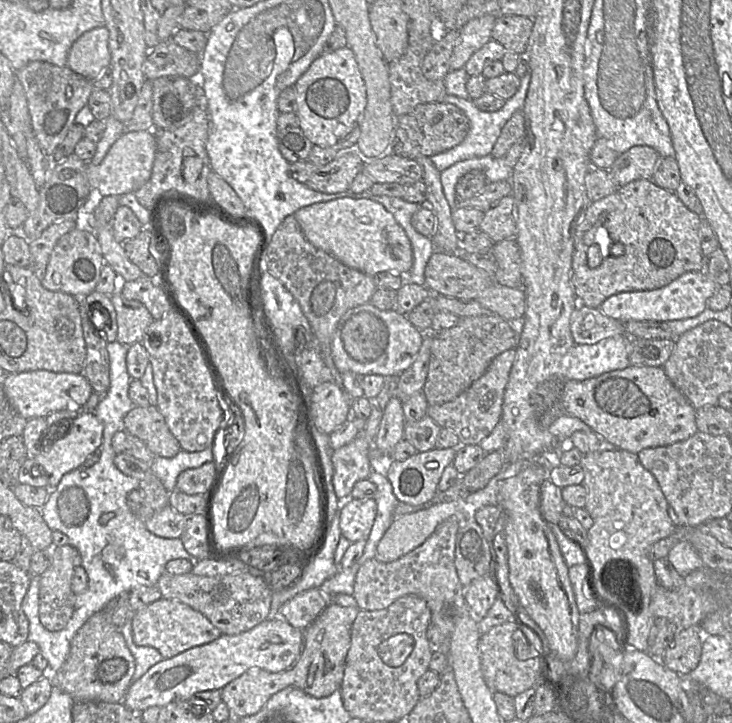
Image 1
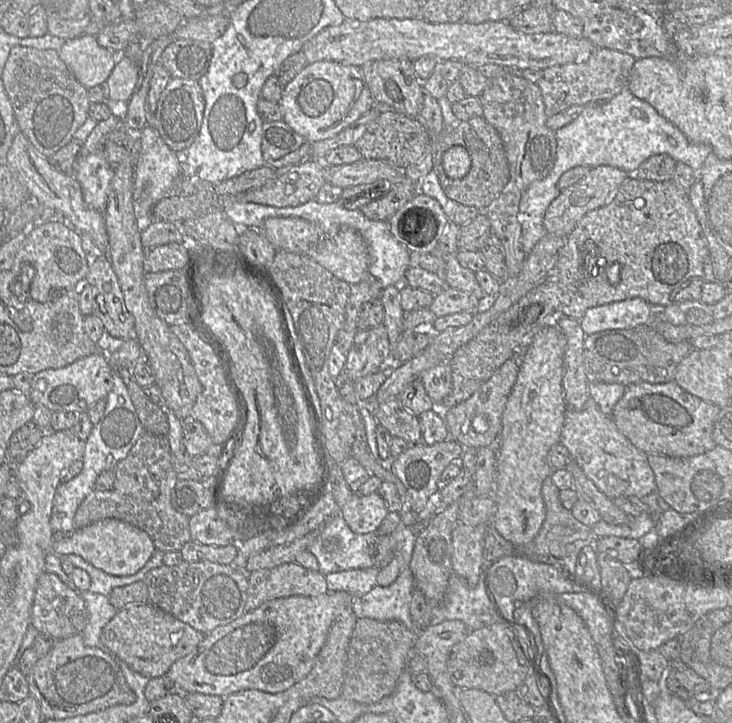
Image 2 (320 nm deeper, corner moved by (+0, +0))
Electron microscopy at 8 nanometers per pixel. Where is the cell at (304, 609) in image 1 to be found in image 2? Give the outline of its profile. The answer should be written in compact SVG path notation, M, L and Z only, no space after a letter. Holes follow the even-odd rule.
M289 562L271 569L256 570L248 575L245 612L263 603L291 596L316 597L328 592L325 575Z

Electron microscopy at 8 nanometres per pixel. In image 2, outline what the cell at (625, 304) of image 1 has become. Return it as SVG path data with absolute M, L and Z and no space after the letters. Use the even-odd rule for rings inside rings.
M641 298L613 302L588 309L580 319L585 335L605 330L630 329L647 325L653 319L654 308Z

